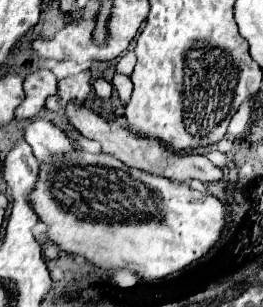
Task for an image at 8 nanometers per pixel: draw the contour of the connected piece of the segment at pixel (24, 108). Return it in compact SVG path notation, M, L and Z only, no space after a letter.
M38 70L24 80L26 98L18 108L18 120L36 118L48 100L48 96L58 92L58 78L50 70Z

